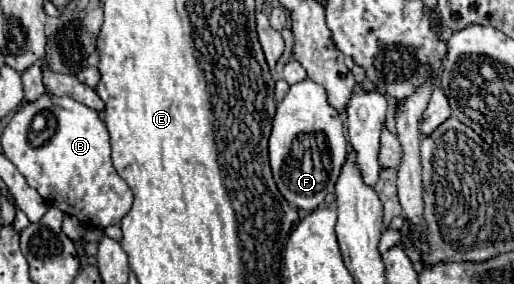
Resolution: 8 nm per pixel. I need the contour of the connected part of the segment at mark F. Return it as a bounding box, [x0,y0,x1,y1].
[270,78,348,210]

